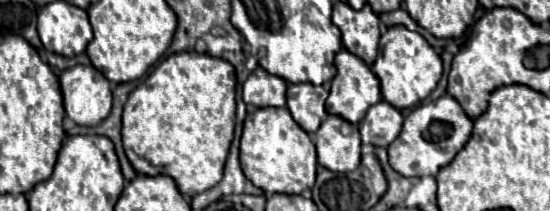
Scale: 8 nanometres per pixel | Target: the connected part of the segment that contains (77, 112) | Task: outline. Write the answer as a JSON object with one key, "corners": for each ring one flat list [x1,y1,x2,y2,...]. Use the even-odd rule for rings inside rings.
{"corners":[[76,65,62,71,60,89,66,115,78,125,94,127,112,109,110,83,94,67]]}

